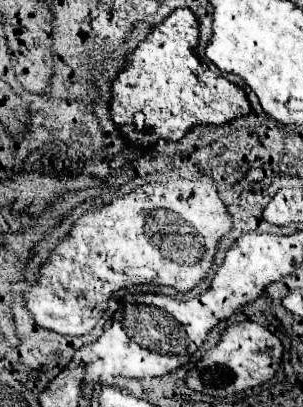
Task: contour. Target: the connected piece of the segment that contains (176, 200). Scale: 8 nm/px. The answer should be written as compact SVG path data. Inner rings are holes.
M201 176L197 180L179 178L167 184L143 184L127 196L83 214L71 228L69 236L55 248L51 260L41 268L39 282L23 294L23 304L31 312L37 326L65 334L83 336L89 334L97 320L107 312L107 300L121 288L139 284L169 286L175 292L189 292L209 272L219 240L233 228L231 214L217 194L211 178Z

